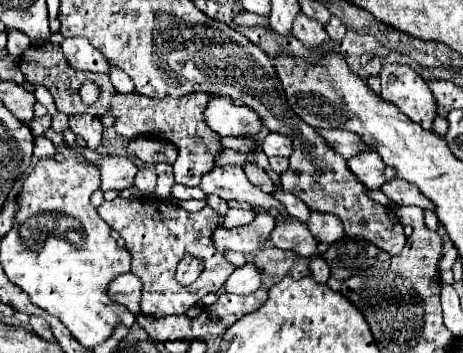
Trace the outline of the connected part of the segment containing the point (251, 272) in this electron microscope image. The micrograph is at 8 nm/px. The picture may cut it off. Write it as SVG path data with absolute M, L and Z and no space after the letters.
M253 264L237 268L225 282L225 290L231 294L253 294L261 286L261 274Z

